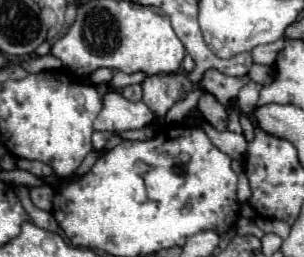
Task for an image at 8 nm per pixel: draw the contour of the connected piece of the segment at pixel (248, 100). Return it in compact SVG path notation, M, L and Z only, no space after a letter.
M248 82L238 94L238 110L242 110L250 120L252 120L252 108L258 104L260 90L262 86L258 82Z

